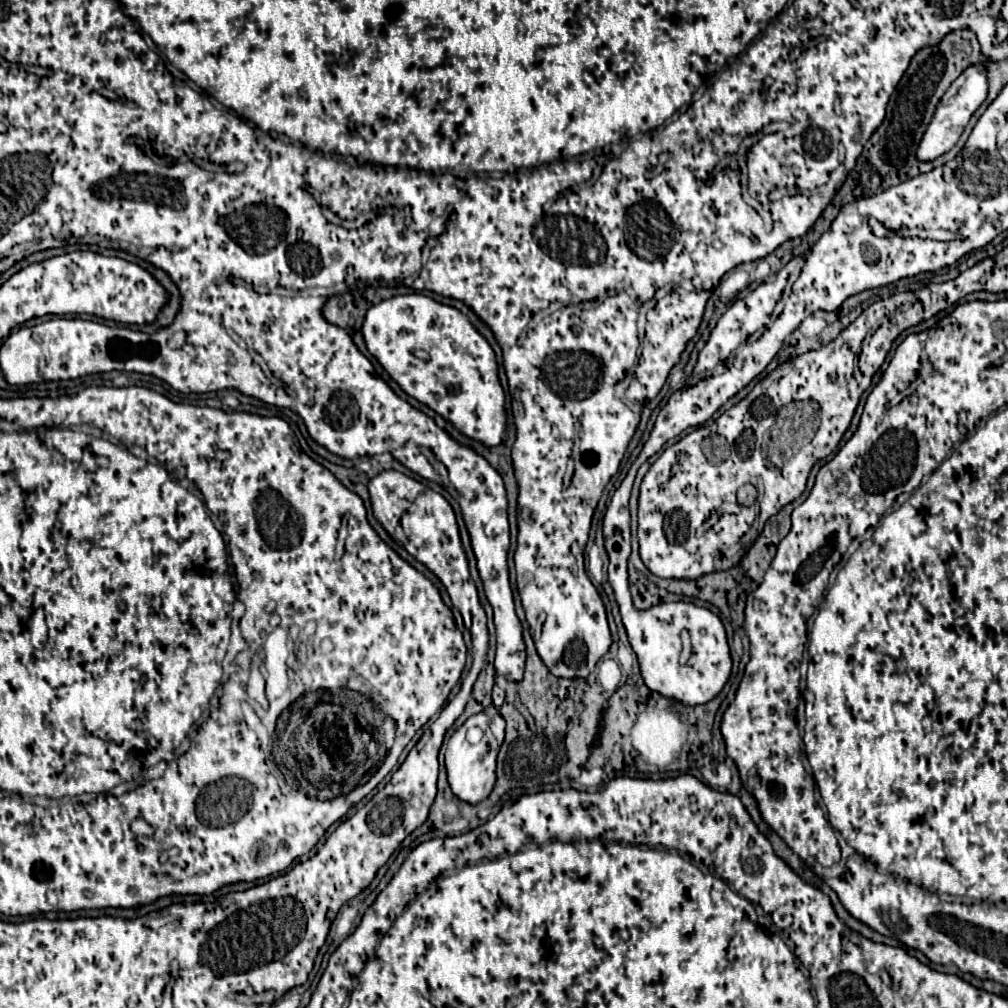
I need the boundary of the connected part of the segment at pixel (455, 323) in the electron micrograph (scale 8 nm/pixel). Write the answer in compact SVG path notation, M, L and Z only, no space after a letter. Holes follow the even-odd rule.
M420 293L398 295L380 301L378 305L372 305L372 309L368 309L362 325L362 337L368 351L378 359L384 371L400 385L406 395L414 397L422 405L428 405L438 415L448 419L462 435L480 441L484 447L498 447L504 443L508 431L508 419L504 409L506 395L498 379L494 351L458 309L442 305ZM422 353L426 353L428 359L420 359Z

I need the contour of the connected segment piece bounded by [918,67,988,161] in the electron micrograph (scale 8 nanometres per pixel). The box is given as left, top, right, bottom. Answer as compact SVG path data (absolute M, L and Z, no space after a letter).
M968 67L968 69L950 85L950 89L944 93L942 101L938 103L938 109L936 109L936 113L934 113L934 119L932 119L932 123L928 125L924 137L922 137L920 145L918 145L918 159L922 159L922 161L932 161L932 159L940 157L942 153L950 151L950 149L956 145L956 141L960 139L960 135L962 135L964 127L968 125L970 117L974 115L974 111L986 101L986 97L988 97L988 83L984 71L982 71L980 67Z

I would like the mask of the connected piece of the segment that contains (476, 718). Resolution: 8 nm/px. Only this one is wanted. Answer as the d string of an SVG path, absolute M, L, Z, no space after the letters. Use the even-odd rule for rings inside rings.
M496 709L494 715L476 713L468 717L466 723L450 737L446 749L446 771L448 771L448 783L456 797L474 805L492 793L492 787L496 783L496 755L500 751L500 745L504 743L504 733L506 733L506 719ZM472 727L482 729L482 739L478 743L470 743L466 739L468 729Z

